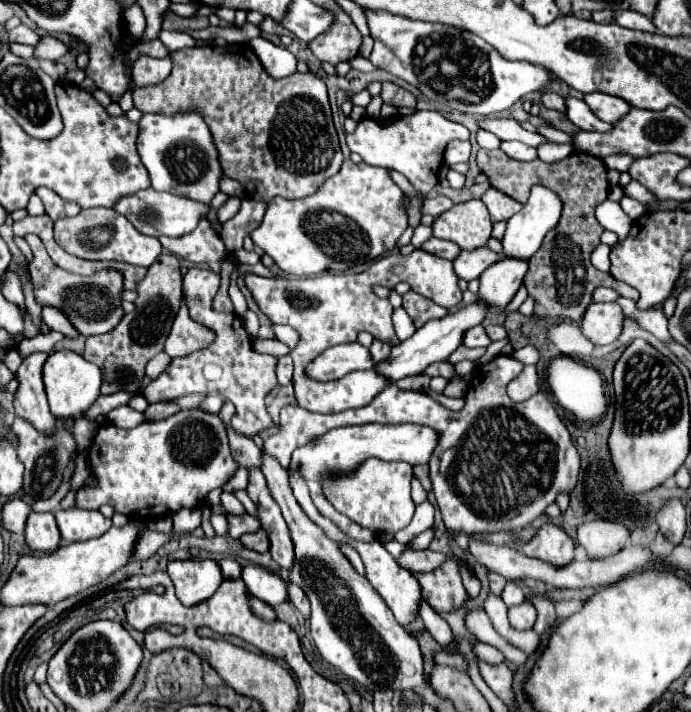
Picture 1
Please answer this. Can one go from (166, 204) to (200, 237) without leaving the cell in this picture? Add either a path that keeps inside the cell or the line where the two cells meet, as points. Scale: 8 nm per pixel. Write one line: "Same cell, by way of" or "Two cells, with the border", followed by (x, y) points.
Two cells, with the border (159, 238), (163, 236), (176, 238), (182, 237), (182, 235), (187, 235), (198, 226), (198, 223), (203, 218), (207, 218)

